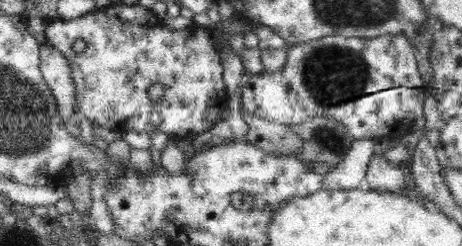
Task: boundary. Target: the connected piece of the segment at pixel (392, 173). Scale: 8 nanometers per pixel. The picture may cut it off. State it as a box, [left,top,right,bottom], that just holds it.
[366,155,404,192]

